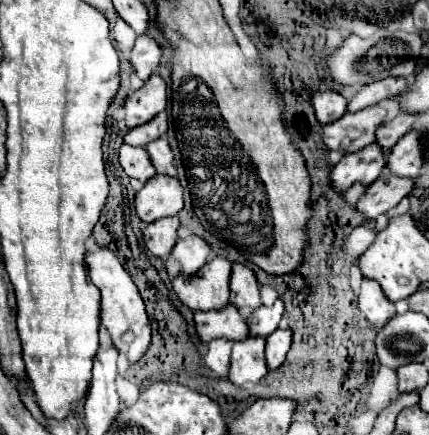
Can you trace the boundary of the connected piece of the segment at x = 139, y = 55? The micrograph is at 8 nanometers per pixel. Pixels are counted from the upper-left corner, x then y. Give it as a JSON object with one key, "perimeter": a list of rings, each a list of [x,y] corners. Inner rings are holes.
{"perimeter":[[[139,36],[133,50],[131,50],[131,60],[129,62],[131,62],[133,72],[141,80],[147,80],[157,70],[159,56],[161,56],[159,44],[149,36]]]}

